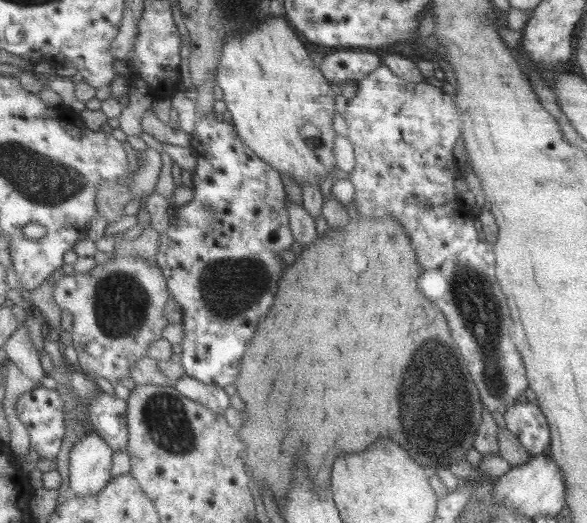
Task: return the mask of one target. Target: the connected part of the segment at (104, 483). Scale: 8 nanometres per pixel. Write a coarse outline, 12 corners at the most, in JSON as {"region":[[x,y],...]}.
{"region":[[95,430],[71,450],[70,493],[99,495],[115,449]]}

